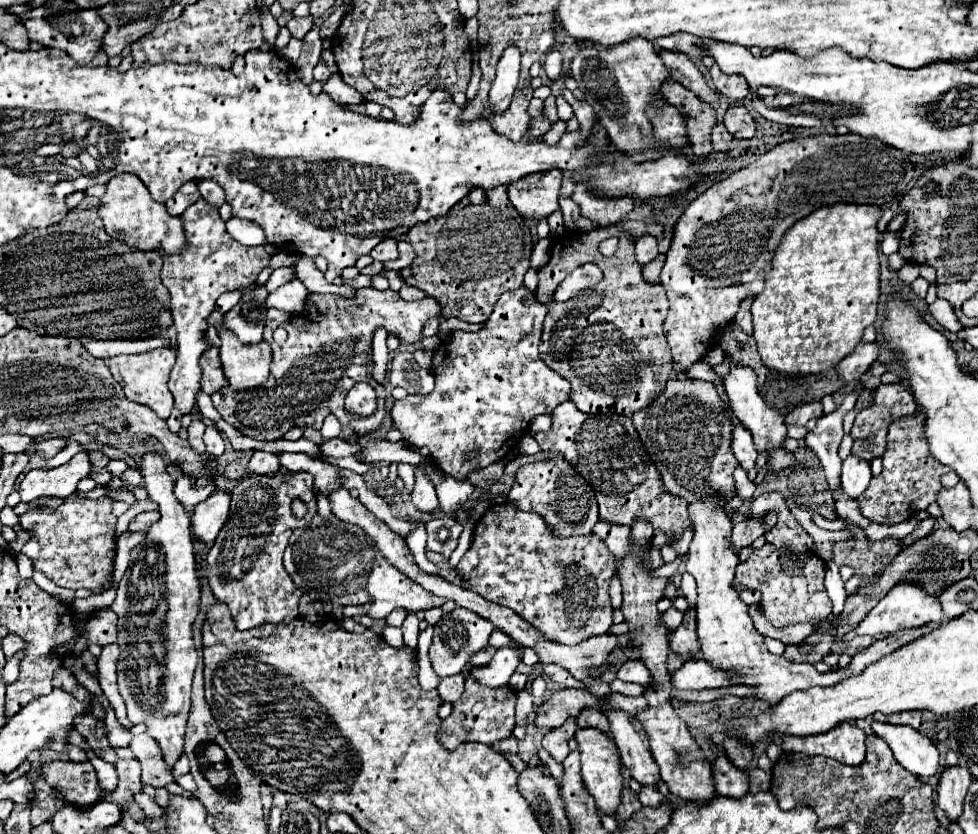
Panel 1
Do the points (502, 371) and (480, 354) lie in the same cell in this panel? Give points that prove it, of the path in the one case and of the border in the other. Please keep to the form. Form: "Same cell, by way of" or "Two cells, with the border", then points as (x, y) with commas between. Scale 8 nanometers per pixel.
Same cell, by way of (494, 367)

